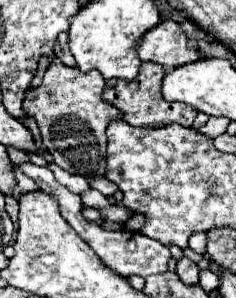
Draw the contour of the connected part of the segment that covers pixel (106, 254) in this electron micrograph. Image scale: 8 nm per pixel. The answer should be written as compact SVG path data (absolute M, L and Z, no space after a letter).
M19 163L17 165L21 169L21 173L25 173L27 177L31 177L41 189L45 189L47 193L53 193L53 197L57 197L59 201L59 207L61 207L61 215L65 217L65 221L77 231L77 235L81 239L85 239L89 243L89 247L97 253L97 257L101 259L101 263L115 271L117 275L129 279L133 275L139 275L139 277L149 277L149 275L155 275L155 273L163 273L167 271L167 263L169 263L169 247L167 245L161 245L159 241L139 233L139 231L127 231L127 229L121 229L121 231L103 231L97 223L89 223L83 219L81 215L81 197L71 193L67 187L59 185L51 173L51 169L47 167L39 167L39 165L33 165L33 163Z

